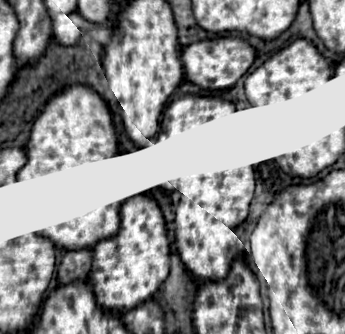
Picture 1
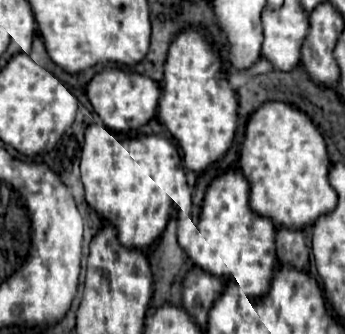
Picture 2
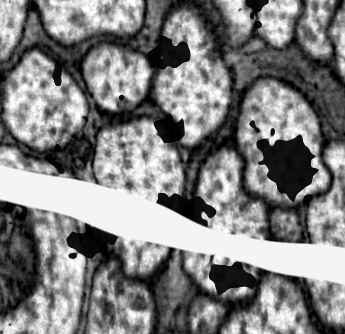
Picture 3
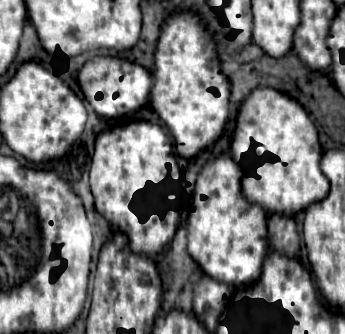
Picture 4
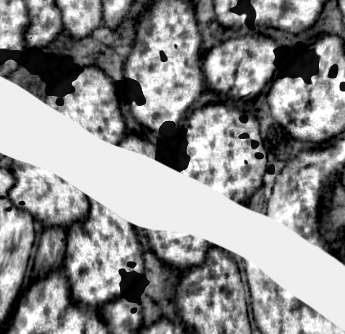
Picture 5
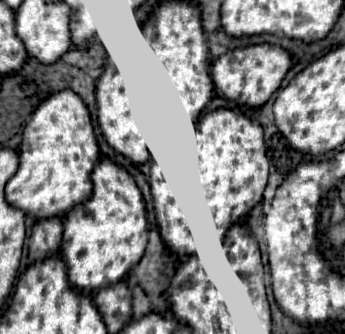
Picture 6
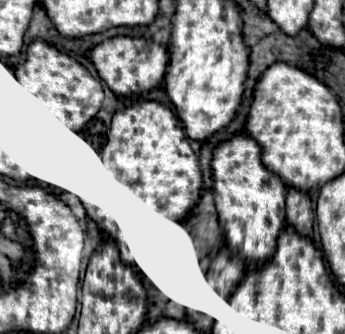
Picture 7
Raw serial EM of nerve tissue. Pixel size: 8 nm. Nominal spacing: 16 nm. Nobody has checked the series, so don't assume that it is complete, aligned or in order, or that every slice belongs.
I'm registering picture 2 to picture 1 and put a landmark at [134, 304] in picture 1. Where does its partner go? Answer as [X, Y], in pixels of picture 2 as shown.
[212, 272]

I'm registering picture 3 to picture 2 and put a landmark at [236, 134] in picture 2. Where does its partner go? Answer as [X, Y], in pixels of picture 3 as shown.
[231, 109]

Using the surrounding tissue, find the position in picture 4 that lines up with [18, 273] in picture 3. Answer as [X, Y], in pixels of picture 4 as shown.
[23, 253]

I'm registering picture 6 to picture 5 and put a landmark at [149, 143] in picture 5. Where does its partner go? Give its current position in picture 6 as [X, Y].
[123, 171]

